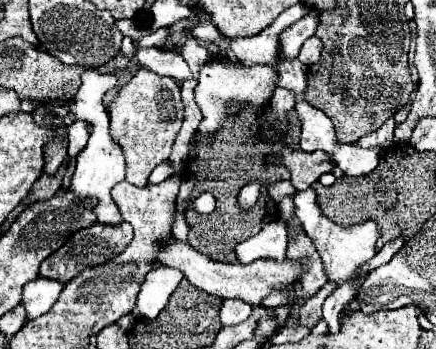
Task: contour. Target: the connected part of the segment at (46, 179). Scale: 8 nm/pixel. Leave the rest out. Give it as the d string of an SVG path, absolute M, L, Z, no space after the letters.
M65 160L65 164L63 164L55 174L45 174L45 172L43 172L43 174L35 180L35 184L31 186L31 192L29 192L29 196L21 202L19 210L25 208L25 206L29 206L29 204L33 204L33 200L37 202L37 200L47 200L47 198L51 198L51 196L61 188L65 168L67 168L67 160Z

